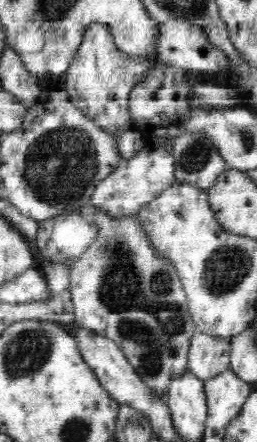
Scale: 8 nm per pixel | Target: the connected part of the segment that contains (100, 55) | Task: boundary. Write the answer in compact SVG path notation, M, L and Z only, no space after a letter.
M93 21L82 32L81 44L71 68L65 73L65 91L77 108L85 108L97 125L115 135L122 135L132 129L128 100L130 92L141 82L146 72L155 65L155 60L132 63L129 55L121 53L115 43L112 31L106 24Z

